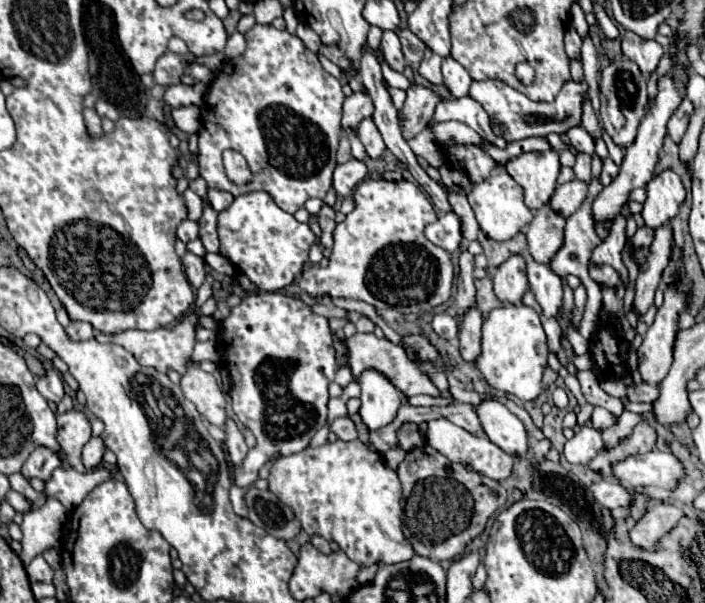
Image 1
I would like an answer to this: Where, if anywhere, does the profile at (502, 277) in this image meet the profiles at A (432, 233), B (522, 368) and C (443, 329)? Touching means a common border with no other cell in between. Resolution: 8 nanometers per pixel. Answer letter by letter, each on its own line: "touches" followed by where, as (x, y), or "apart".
A: apart
B: touches (512, 303)
C: apart

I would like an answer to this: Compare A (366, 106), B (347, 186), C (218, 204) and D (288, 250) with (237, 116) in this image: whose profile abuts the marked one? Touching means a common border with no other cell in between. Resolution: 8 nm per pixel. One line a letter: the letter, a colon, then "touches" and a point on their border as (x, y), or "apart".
A: touches (341, 117)
B: touches (332, 174)
C: touches (222, 190)
D: touches (270, 196)

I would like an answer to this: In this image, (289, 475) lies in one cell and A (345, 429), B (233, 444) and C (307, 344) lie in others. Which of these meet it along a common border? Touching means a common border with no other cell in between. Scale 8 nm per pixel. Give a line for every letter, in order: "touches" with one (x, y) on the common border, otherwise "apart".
A: touches (347, 440)
B: apart
C: touches (294, 453)

